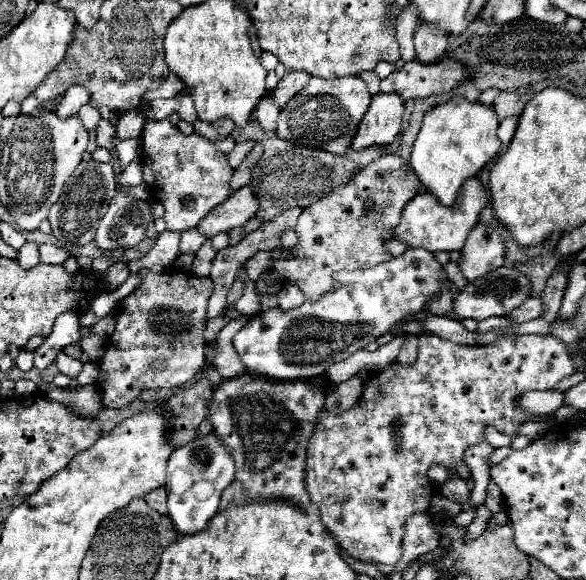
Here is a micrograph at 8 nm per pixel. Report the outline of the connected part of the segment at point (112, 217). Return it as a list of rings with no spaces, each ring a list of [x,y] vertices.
[[[133,160],[119,176],[117,176],[117,182],[115,182],[115,196],[113,200],[109,202],[109,208],[107,208],[107,214],[105,218],[99,222],[97,226],[97,234],[95,234],[95,242],[101,250],[115,250],[115,248],[133,248],[137,246],[143,238],[145,238],[145,226],[149,222],[153,222],[153,216],[151,216],[151,210],[149,210],[149,204],[145,200],[135,200],[131,194],[129,194],[129,188],[137,186],[143,182],[143,164],[141,160]]]

